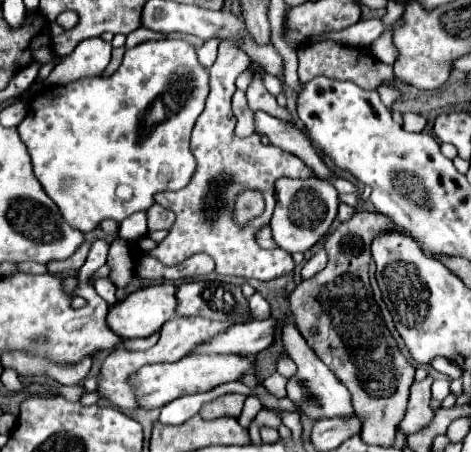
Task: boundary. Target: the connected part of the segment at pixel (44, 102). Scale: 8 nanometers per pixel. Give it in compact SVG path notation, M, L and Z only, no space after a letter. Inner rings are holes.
M152 40L152 42L146 42L146 48L148 54L124 54L124 60L120 64L120 68L114 72L114 76L108 76L108 78L80 78L80 80L74 80L66 86L44 86L30 102L30 112L28 116L22 120L22 124L18 126L18 132L20 132L20 138L22 142L28 146L28 152L32 156L32 164L34 164L34 176L38 178L38 182L42 184L44 192L54 200L54 204L58 204L58 210L60 214L64 216L64 220L76 228L76 230L82 230L84 234L94 230L102 220L116 220L116 222L122 222L124 218L128 218L130 214L138 212L138 210L148 210L152 204L154 204L154 194L156 192L162 192L162 190L180 190L184 188L192 174L194 174L194 168L196 168L196 160L194 156L190 154L190 132L192 132L192 126L196 122L196 118L202 114L204 110L204 102L206 102L206 96L208 96L208 72L198 64L198 58L196 58L196 48L184 40ZM174 84L180 84L180 90L182 90L182 96L178 100L180 108L176 112L172 112L164 122L160 124L154 124L150 128L144 126L144 114L146 110L150 108L150 104L164 96L166 92L172 90Z

